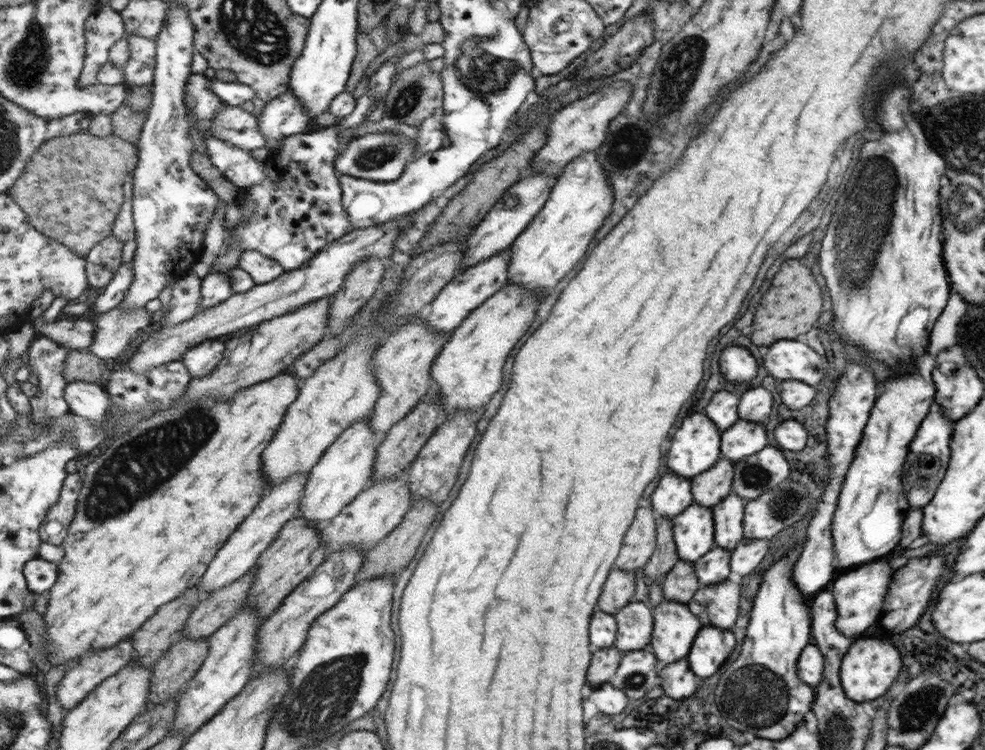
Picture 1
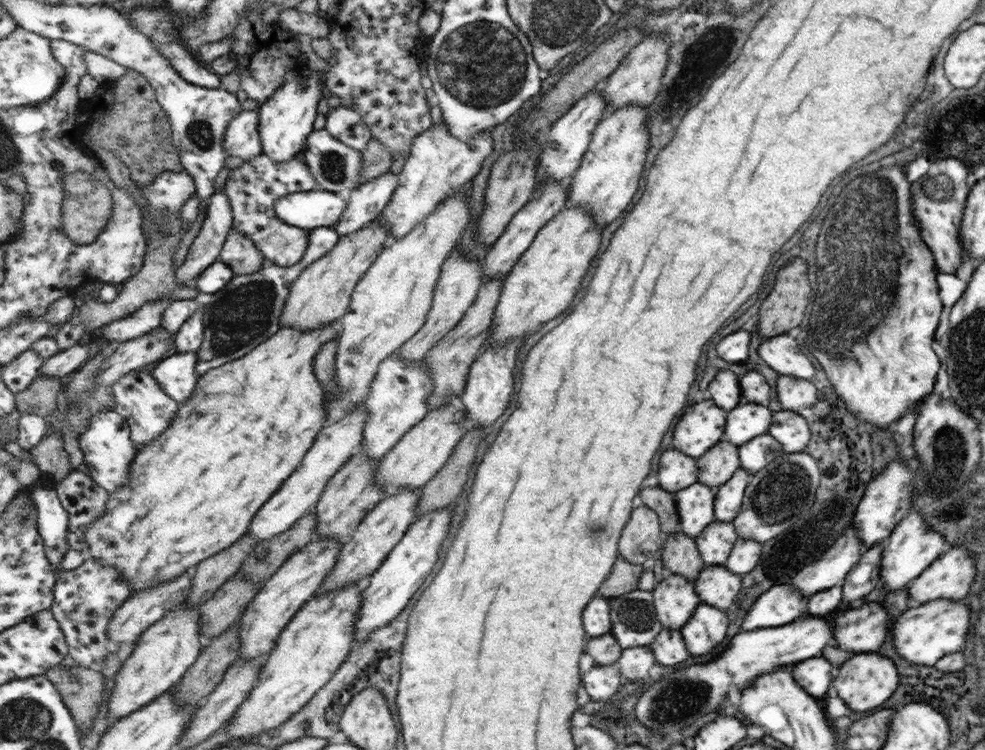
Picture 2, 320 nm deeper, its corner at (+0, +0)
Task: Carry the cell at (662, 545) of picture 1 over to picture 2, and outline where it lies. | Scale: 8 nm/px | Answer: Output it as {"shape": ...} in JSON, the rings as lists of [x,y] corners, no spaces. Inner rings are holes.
{"shape":[[[659,486],[641,489],[639,499],[642,503],[660,517],[661,532],[668,537],[677,528],[677,510],[673,504],[673,496]]]}

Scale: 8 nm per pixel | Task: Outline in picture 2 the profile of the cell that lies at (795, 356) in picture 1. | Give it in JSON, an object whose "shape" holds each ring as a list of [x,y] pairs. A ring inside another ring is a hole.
{"shape":[[[775,336],[765,340],[759,350],[757,350],[761,361],[772,368],[777,375],[789,376],[794,378],[809,378],[814,376],[815,368],[811,366],[811,362],[799,352],[797,342],[787,336]]]}

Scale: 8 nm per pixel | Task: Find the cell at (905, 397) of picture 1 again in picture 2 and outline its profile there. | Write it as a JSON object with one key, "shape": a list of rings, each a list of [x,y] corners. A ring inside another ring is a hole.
{"shape":[[[850,523],[842,530],[841,538],[827,552],[823,552],[819,560],[799,570],[795,578],[786,583],[808,598],[832,587],[842,587],[847,572],[853,568],[863,551],[859,529]]]}

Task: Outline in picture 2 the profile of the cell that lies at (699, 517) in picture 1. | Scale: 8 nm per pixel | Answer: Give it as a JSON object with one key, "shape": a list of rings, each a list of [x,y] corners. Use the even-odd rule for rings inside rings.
{"shape":[[[699,481],[677,491],[677,508],[681,508],[681,532],[693,539],[713,522],[715,501],[708,485]]]}

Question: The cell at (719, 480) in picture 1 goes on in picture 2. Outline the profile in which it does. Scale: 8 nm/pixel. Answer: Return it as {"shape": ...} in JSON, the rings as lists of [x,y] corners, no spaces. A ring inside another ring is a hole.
{"shape":[[[722,440],[717,448],[709,448],[705,456],[698,456],[696,464],[699,467],[699,481],[709,487],[719,488],[741,468],[739,463],[739,448]]]}

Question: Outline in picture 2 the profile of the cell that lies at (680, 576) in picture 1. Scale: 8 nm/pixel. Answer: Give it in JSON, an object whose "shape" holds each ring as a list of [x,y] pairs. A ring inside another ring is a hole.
{"shape":[[[676,532],[665,537],[664,551],[660,556],[664,572],[693,582],[699,575],[699,566],[703,566],[697,551],[693,538],[685,533]]]}

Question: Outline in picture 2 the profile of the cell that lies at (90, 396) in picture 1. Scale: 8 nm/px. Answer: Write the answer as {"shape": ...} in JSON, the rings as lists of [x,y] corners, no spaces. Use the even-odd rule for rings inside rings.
{"shape":[[[112,409],[109,412],[102,412],[101,414],[95,415],[92,418],[89,430],[80,437],[79,447],[85,456],[84,462],[88,467],[90,475],[99,486],[102,486],[109,492],[117,492],[120,488],[130,483],[132,479],[132,467],[134,471],[134,460],[138,455],[139,448],[132,439],[132,428],[128,420],[125,420],[125,417],[121,413]]]}

